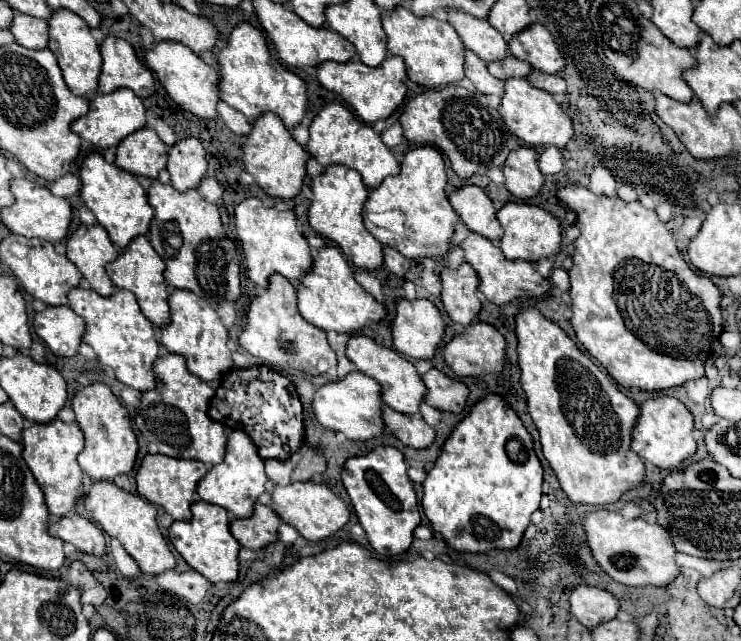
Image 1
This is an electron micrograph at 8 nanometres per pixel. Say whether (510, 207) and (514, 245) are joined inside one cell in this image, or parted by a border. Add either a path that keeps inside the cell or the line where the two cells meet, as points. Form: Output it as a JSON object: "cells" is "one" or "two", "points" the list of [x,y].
{"cells":"one","points":[[522,219],[516,245]]}

